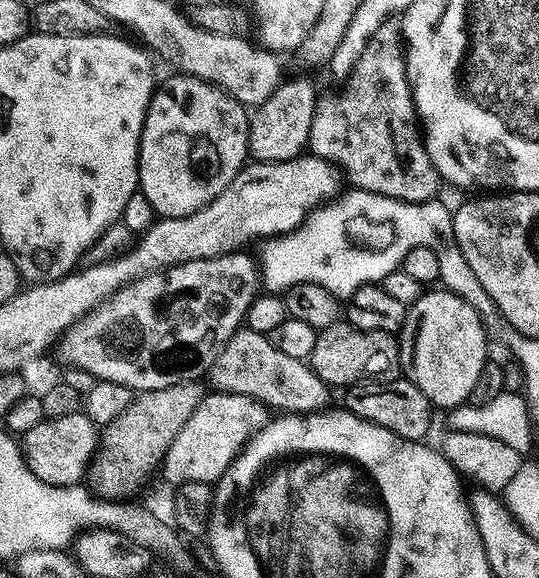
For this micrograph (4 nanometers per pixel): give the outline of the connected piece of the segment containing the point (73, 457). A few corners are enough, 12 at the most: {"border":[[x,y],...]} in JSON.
{"border":[[80,411],[45,418],[22,437],[30,473],[77,486],[98,428]]}

